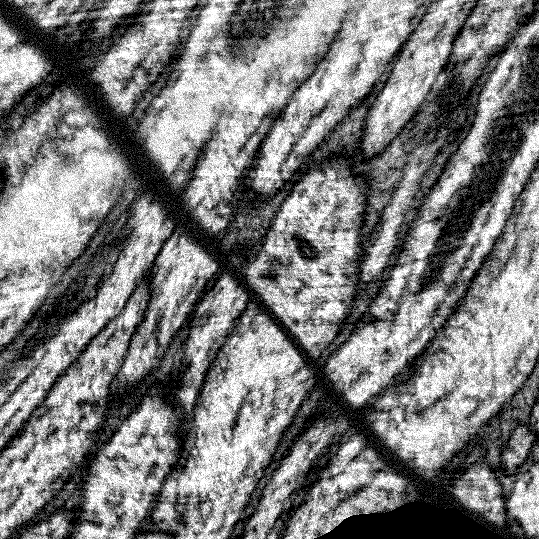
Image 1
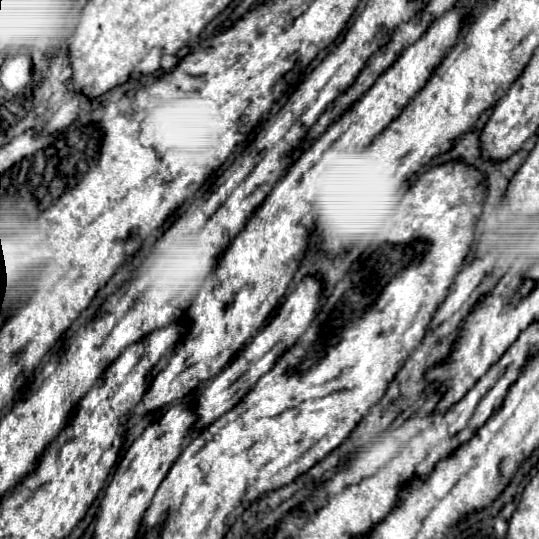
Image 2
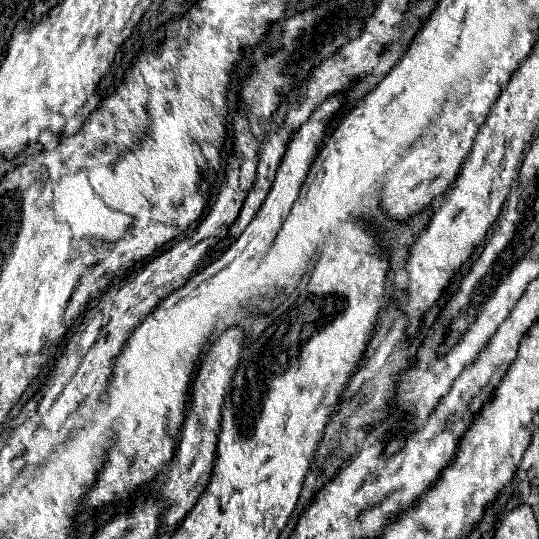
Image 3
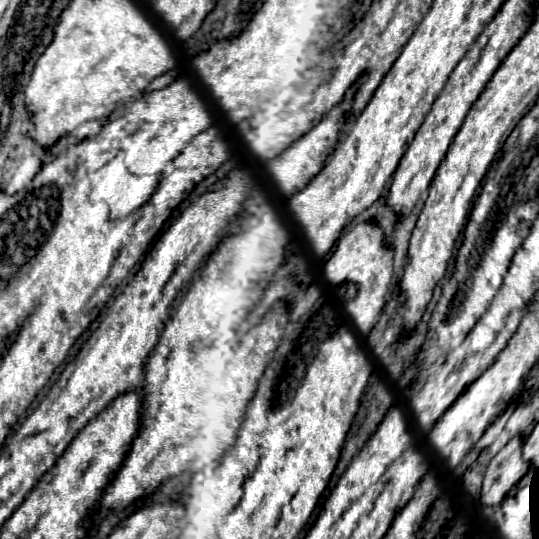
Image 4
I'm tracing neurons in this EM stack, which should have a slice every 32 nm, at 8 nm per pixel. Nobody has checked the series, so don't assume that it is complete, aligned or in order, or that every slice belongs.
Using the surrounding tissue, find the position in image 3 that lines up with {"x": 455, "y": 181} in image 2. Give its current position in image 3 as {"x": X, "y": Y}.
{"x": 362, "y": 231}

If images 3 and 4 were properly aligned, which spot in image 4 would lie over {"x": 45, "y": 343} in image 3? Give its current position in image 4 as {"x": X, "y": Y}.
{"x": 88, "y": 303}

